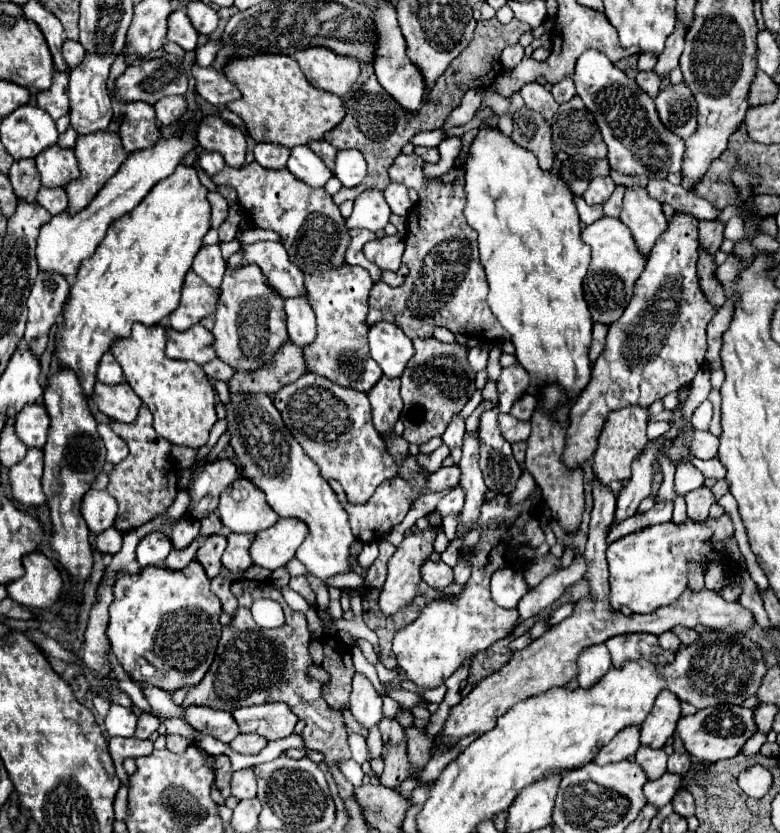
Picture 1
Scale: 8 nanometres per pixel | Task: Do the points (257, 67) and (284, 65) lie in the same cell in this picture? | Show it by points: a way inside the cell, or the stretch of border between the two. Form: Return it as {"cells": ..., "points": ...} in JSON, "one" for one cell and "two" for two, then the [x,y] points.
{"cells":"one","points":[[279,63]]}

